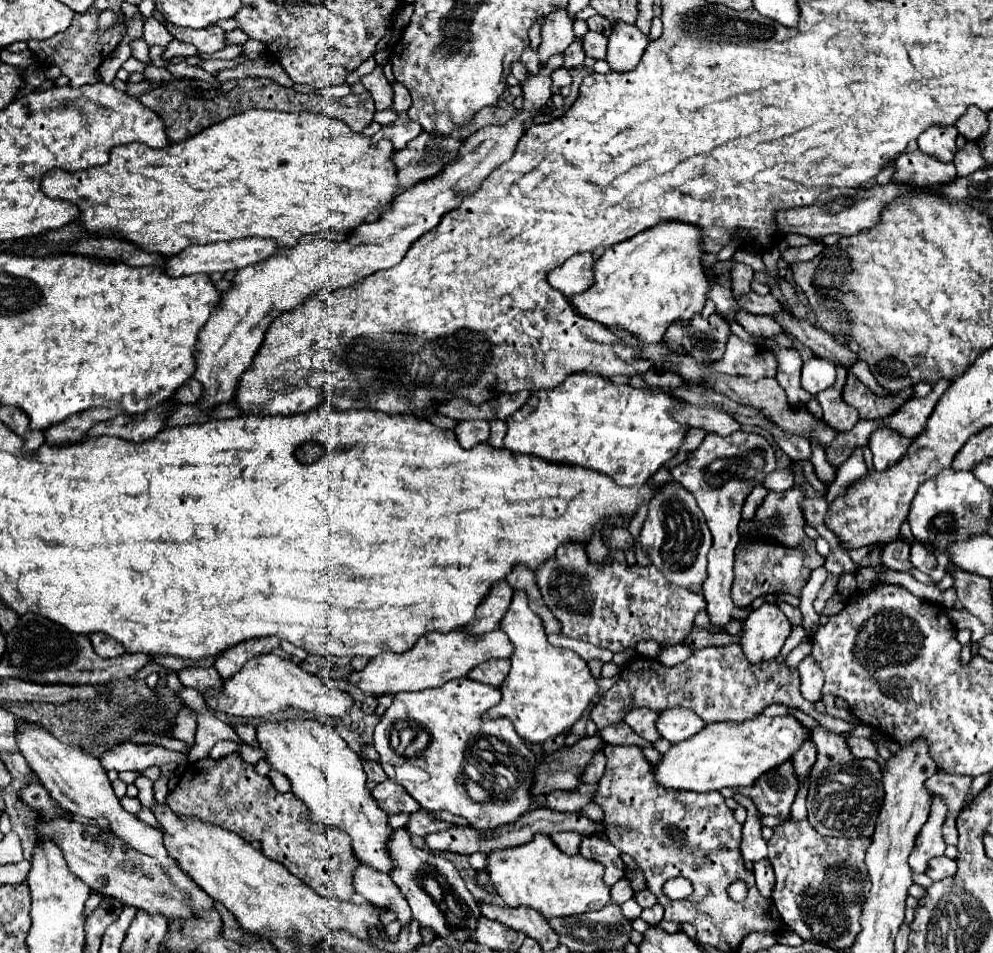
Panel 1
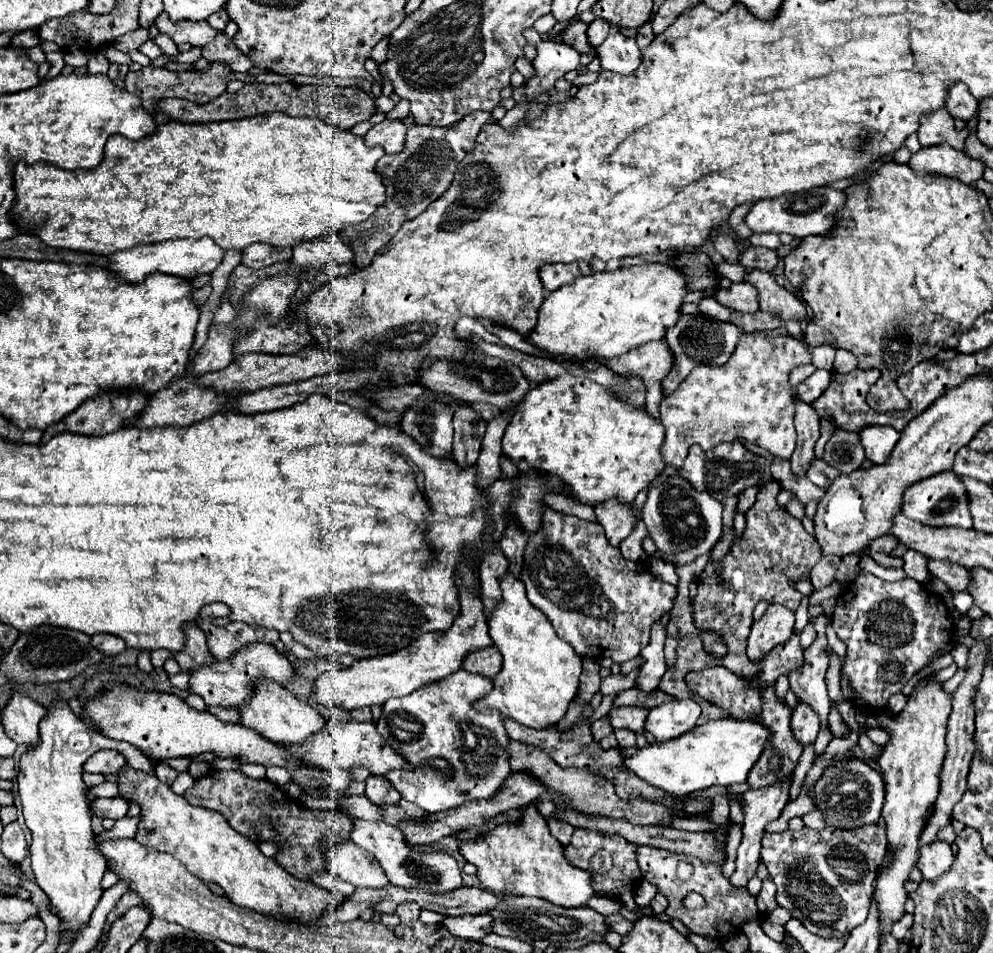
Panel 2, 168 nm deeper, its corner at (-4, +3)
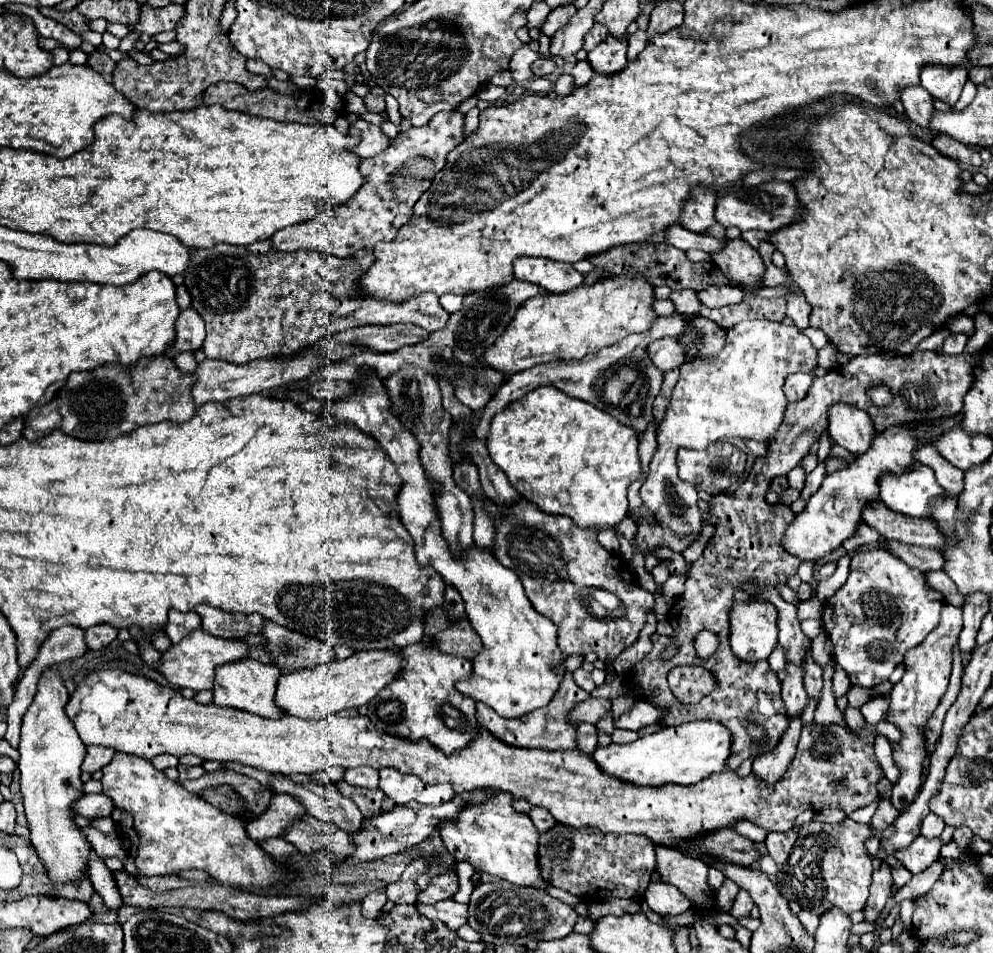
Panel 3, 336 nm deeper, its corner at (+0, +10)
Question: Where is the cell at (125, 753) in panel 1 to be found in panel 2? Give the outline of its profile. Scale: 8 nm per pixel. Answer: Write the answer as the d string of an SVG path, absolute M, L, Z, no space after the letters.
M101 750L95 752L87 762L85 762L85 772L95 772L95 774L115 774L119 768L123 768L127 760L117 752L117 750Z

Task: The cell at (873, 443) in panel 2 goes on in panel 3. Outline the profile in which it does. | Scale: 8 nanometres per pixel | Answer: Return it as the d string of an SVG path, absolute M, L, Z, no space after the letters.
M833 405L827 433L837 441L837 445L855 455L863 455L871 447L877 429L865 411L849 405Z

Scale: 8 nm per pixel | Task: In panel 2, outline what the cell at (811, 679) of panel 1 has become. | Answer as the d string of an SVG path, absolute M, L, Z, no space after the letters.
M803 596L802 601L795 613L794 632L800 635L803 628L808 624L810 616L808 614L809 596Z

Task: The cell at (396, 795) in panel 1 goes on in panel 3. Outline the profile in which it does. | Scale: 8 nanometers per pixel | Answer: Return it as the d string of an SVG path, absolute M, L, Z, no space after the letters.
M371 767L347 769L343 779L351 785L359 785L359 787L367 787L367 789L377 789L379 787L379 771L375 771Z

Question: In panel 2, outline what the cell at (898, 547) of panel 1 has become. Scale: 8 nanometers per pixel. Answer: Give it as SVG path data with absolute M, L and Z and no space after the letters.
M887 534L887 536L881 536L881 538L873 540L873 542L869 544L869 550L871 550L871 552L885 552L885 554L889 554L897 544L899 544L899 542L895 540L895 536Z

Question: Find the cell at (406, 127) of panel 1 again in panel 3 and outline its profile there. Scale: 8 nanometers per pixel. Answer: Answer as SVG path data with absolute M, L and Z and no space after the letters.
M359 119L351 125L349 135L361 137L361 143L355 147L355 153L359 157L375 157L375 155L383 153L391 143L391 139L381 131L379 125L373 125L363 119Z

